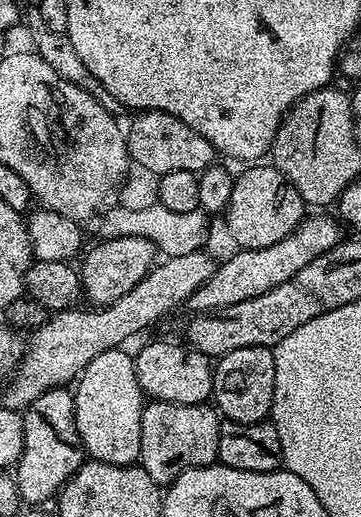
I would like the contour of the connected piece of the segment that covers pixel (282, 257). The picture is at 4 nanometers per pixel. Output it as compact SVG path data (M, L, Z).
M307 215L302 223L296 226L296 230L292 230L292 234L288 234L288 238L280 238L280 242L276 242L274 246L243 248L235 251L235 256L228 257L223 264L221 261L215 267L212 278L208 278L208 282L204 282L204 286L200 286L200 290L196 290L190 295L188 308L191 309L189 311L197 314L227 308L236 302L244 302L244 298L256 298L256 294L264 294L264 290L272 290L276 286L280 286L280 282L288 282L288 278L292 278L292 274L296 274L296 270L304 270L304 266L308 266L308 262L312 262L312 258L316 258L320 254L332 250L332 246L342 243L344 239L343 225L333 215L331 216Z

